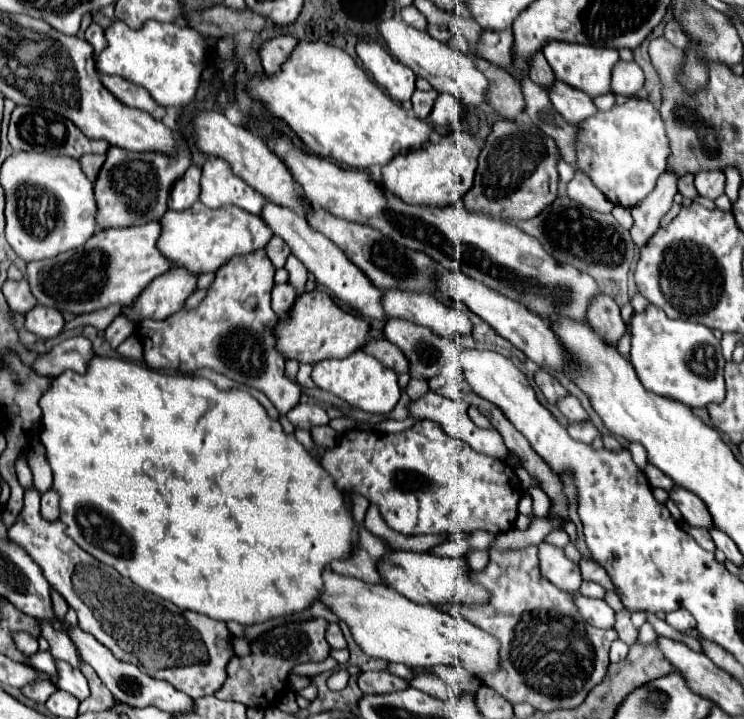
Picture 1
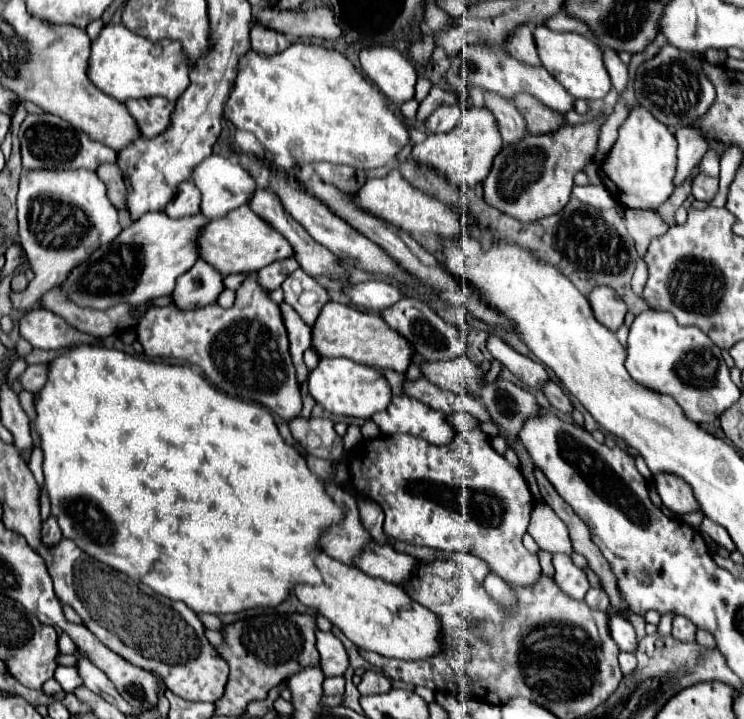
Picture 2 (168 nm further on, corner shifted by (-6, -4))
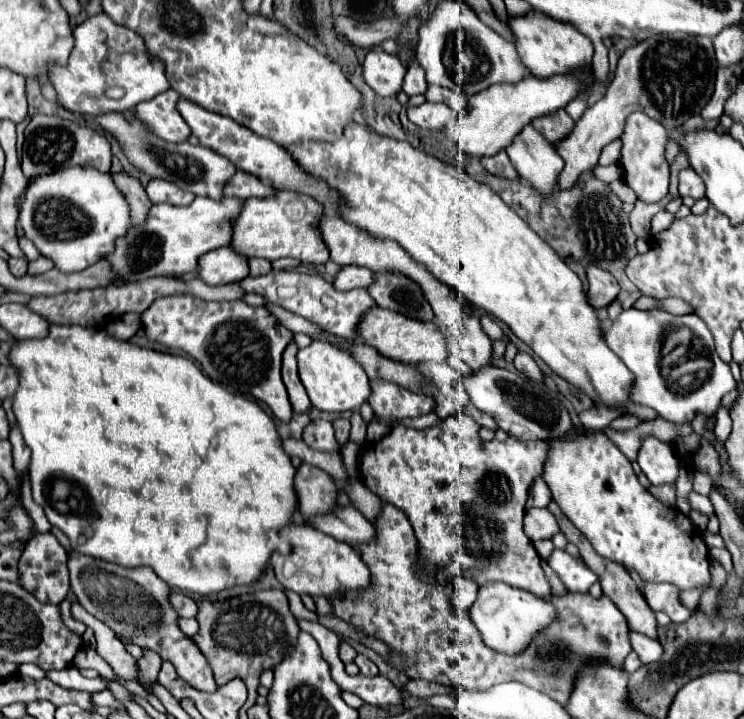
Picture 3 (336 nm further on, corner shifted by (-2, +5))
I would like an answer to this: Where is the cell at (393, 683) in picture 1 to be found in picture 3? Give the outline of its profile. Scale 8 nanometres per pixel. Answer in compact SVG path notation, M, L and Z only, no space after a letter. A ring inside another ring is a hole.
M358 654L354 658L354 664L360 668L360 674L364 674L364 676L376 676L378 674L376 664L368 656L364 656L364 654Z

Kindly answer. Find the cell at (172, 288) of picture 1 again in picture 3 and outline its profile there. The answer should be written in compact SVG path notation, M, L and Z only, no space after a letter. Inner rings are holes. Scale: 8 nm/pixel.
M230 246L206 252L198 260L198 266L200 266L200 280L204 280L208 286L240 282L250 274L248 258L242 258L242 254L238 254Z

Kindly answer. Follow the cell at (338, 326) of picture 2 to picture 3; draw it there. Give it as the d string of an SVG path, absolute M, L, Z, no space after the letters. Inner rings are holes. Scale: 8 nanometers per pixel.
M372 308L366 312L366 318L358 326L360 340L374 346L382 356L390 360L398 360L402 364L420 364L420 362L444 362L450 354L448 340L440 332L440 328L434 322L418 322L414 318L404 318L404 314L398 314L394 310L386 308Z

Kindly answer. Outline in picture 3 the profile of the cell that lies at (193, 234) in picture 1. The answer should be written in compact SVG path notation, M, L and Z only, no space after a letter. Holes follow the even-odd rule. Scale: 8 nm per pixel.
M274 188L270 198L250 198L244 202L242 214L234 224L234 238L230 246L246 258L266 258L272 262L290 256L300 262L324 264L330 258L330 250L320 232L322 216L326 216L326 210L314 202L314 198L292 190ZM292 204L300 204L300 214L288 212L288 206L292 210Z

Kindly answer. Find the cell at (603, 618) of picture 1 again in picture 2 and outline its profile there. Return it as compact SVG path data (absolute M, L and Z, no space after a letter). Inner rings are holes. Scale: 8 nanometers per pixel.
M610 611L608 613L608 627L610 627L610 635L618 643L618 647L622 651L634 653L638 641L636 641L634 627L626 621L626 617L622 617L618 611Z

